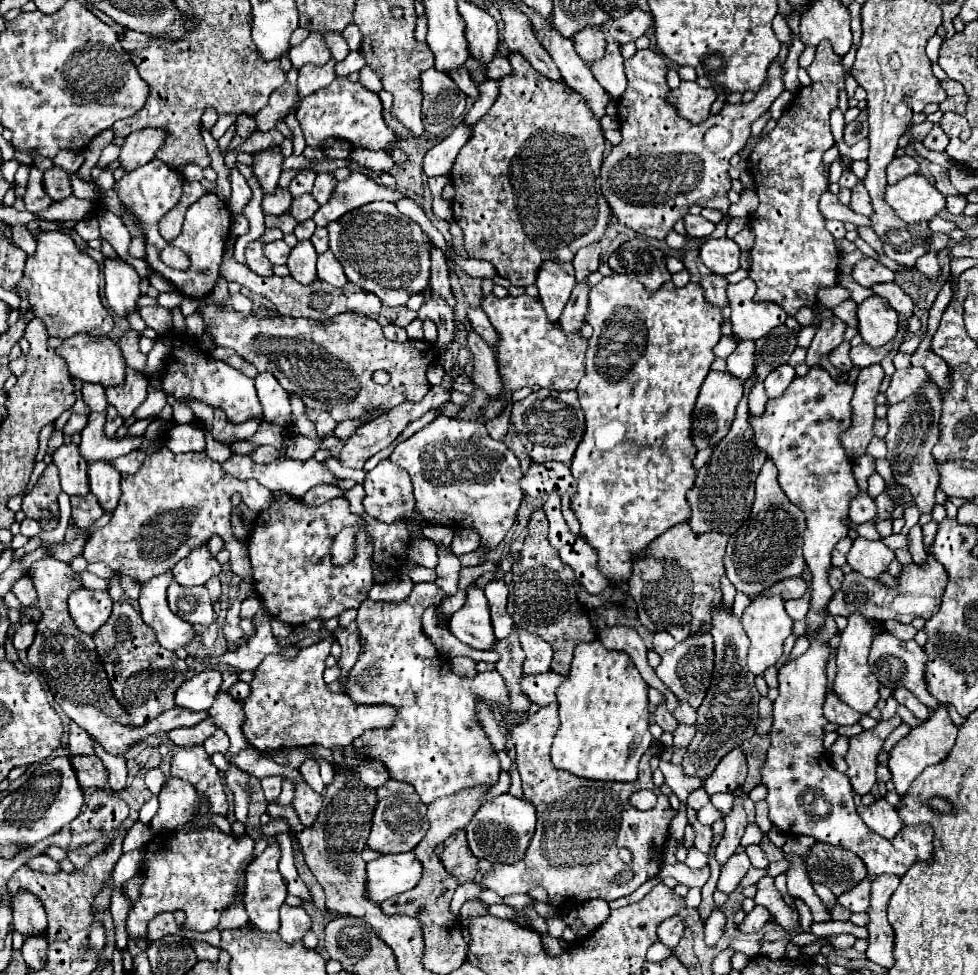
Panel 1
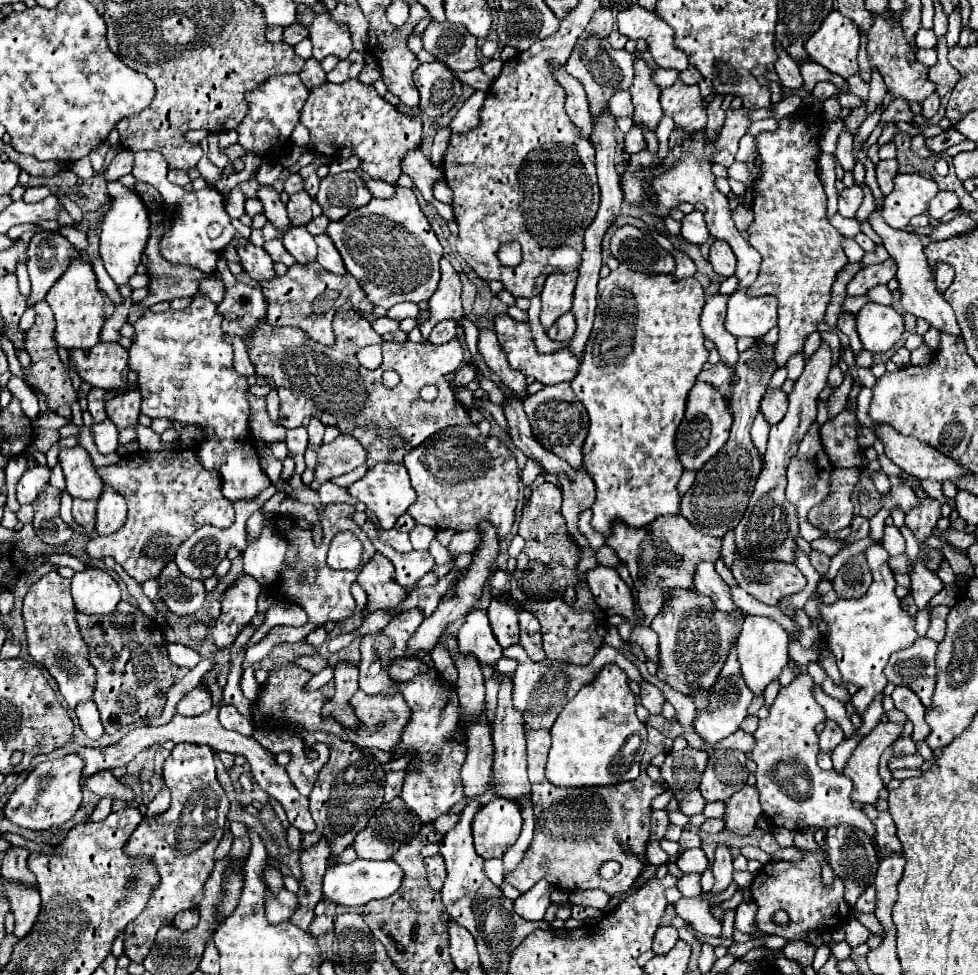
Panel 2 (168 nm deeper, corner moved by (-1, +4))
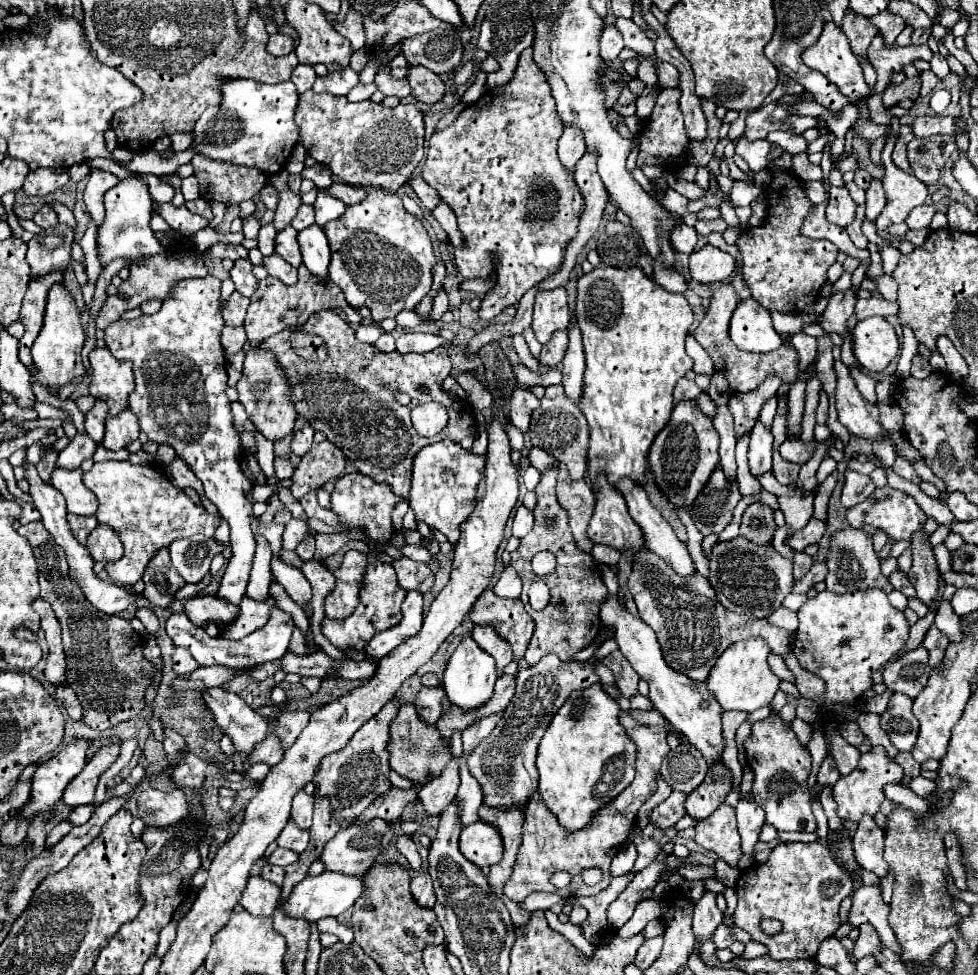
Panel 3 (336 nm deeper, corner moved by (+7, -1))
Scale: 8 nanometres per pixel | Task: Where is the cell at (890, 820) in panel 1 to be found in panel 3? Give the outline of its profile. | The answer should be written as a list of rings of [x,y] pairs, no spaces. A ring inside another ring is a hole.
[[[865,815],[853,835],[853,851],[857,863],[877,877],[885,877],[889,873],[889,865],[883,861],[883,841],[885,833],[877,827],[873,817]]]

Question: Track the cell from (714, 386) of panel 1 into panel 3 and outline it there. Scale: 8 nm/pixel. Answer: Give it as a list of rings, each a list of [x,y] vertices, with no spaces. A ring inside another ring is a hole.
[[[681,401],[675,405],[669,423],[655,437],[647,461],[663,497],[673,507],[691,511],[693,501],[703,491],[711,473],[719,465],[719,433],[713,429],[713,421],[701,413],[695,401]]]

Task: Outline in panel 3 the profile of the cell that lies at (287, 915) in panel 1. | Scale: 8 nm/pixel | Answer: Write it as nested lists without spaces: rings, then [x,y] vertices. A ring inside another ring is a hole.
[[[249,877],[239,903],[251,915],[273,915],[275,905],[279,905],[279,897],[281,889],[275,883],[265,881],[263,877]]]

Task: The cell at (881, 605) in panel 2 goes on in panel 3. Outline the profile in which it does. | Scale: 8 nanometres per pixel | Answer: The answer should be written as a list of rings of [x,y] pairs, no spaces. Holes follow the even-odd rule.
[[[873,589],[873,591],[869,591],[869,593],[868,591],[855,591],[853,593],[845,593],[845,595],[835,595],[835,593],[829,591],[821,591],[817,593],[813,599],[807,599],[807,603],[797,611],[797,617],[799,617],[799,629],[795,631],[793,653],[795,653],[795,657],[797,657],[797,661],[799,661],[799,665],[801,665],[803,669],[815,673],[817,677],[821,677],[821,679],[825,681],[825,695],[823,695],[823,697],[825,697],[825,703],[829,703],[831,707],[833,707],[835,703],[841,703],[841,705],[853,705],[853,703],[857,703],[857,701],[863,697],[863,693],[873,687],[873,679],[871,679],[873,671],[879,669],[883,663],[887,663],[887,661],[905,645],[905,641],[907,641],[907,637],[909,637],[909,625],[907,625],[907,621],[905,621],[905,615],[903,615],[901,611],[897,611],[897,609],[891,607],[887,595],[885,595],[881,589]]]

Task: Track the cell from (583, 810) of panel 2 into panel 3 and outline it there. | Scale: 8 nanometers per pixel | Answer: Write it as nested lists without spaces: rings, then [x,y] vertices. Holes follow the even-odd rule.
[[[639,725],[635,729],[629,729],[627,735],[637,747],[637,775],[635,775],[633,783],[615,801],[611,801],[611,805],[607,805],[607,809],[603,809],[603,813],[599,813],[599,817],[595,817],[595,821],[591,821],[591,825],[587,825],[587,829],[581,829],[579,833],[567,833],[565,829],[559,829],[559,821],[555,821],[555,817],[551,817],[551,813],[547,813],[547,807],[543,805],[543,801],[539,801],[539,795],[535,793],[535,797],[531,797],[531,805],[527,805],[527,813],[525,813],[519,855],[517,855],[517,861],[513,867],[513,875],[505,885],[505,895],[511,901],[519,903],[529,893],[535,893],[535,891],[555,893],[555,887],[549,885],[549,879],[555,871],[567,871],[573,875],[573,881],[569,887],[557,889],[557,895],[561,895],[565,899],[567,897],[581,897],[581,895],[595,895],[609,885],[611,859],[605,855],[605,851],[609,847],[619,847],[621,843],[627,841],[627,833],[635,825],[637,807],[643,805],[649,799],[649,795],[655,791],[661,763],[669,753],[669,745],[665,739],[667,737],[665,727]],[[591,867],[597,867],[603,871],[601,883],[597,883],[593,887],[585,885],[583,879],[579,877],[583,869],[591,869]]]

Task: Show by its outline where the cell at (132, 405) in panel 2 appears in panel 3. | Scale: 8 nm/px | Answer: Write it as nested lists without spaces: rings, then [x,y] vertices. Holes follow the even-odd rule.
[[[125,409],[117,417],[107,417],[103,447],[111,451],[119,451],[129,443],[133,443],[139,437],[139,431],[141,431],[139,423],[135,421],[135,415],[129,409]]]

